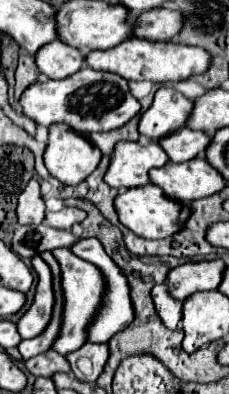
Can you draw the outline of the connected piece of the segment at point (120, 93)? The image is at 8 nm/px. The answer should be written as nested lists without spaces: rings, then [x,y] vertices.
[[[82,68],[80,72],[64,80],[38,80],[24,90],[20,106],[22,112],[36,124],[50,126],[56,122],[64,122],[84,136],[92,132],[108,132],[122,128],[140,112],[140,102],[130,94],[128,80],[112,72],[98,72],[92,68]]]

